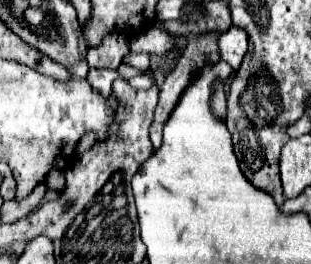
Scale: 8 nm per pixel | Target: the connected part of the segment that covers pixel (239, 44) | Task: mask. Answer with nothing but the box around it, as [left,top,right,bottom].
[219,26,247,70]

